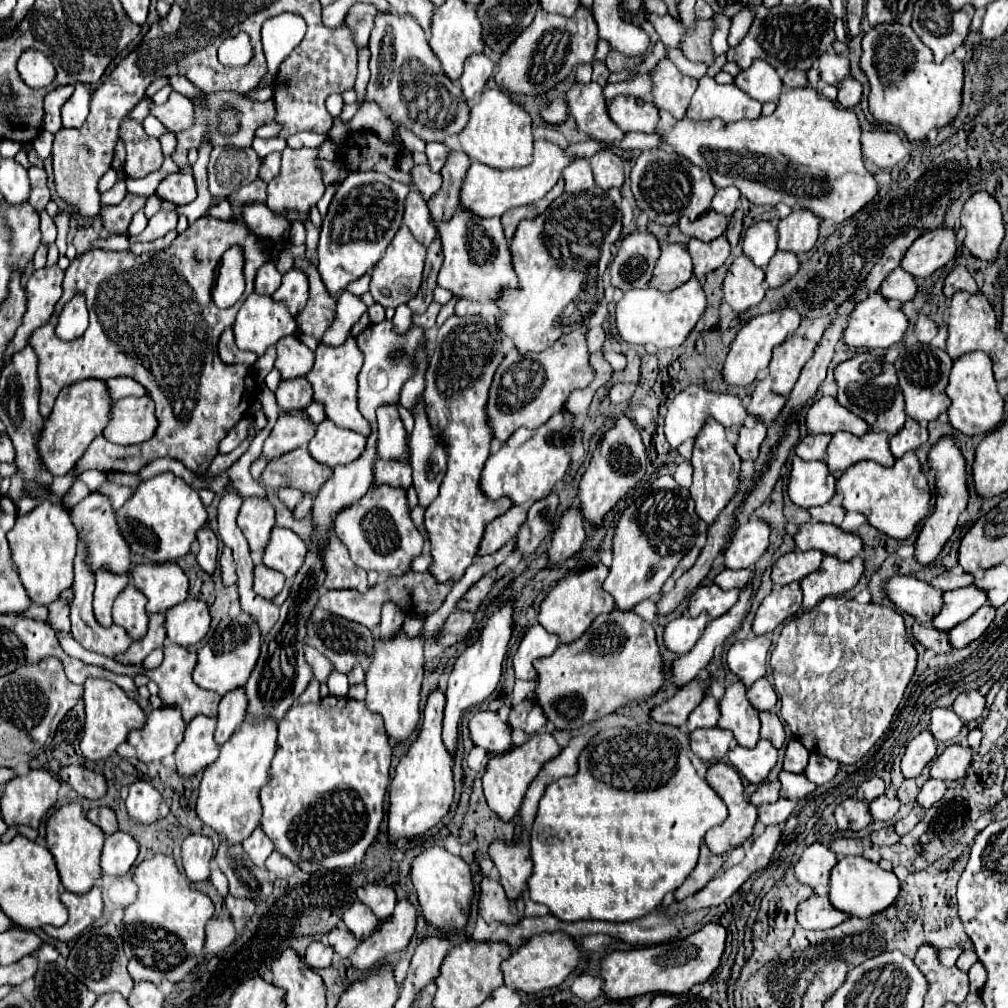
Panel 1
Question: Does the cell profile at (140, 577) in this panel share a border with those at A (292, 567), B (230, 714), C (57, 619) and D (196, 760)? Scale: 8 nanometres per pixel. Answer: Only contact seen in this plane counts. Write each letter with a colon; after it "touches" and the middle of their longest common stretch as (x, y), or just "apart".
A: apart
B: apart
C: apart
D: apart

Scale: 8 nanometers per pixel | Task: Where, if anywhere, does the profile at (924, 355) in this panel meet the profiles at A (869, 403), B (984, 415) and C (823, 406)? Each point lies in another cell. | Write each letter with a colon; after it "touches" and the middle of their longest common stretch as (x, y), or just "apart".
A: touches (900, 389)
B: touches (946, 385)
C: apart

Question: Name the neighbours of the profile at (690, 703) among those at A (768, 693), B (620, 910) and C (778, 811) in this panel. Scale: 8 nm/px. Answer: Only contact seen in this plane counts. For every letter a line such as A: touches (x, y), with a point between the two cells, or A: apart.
A: apart
B: touches (669, 724)
C: apart

